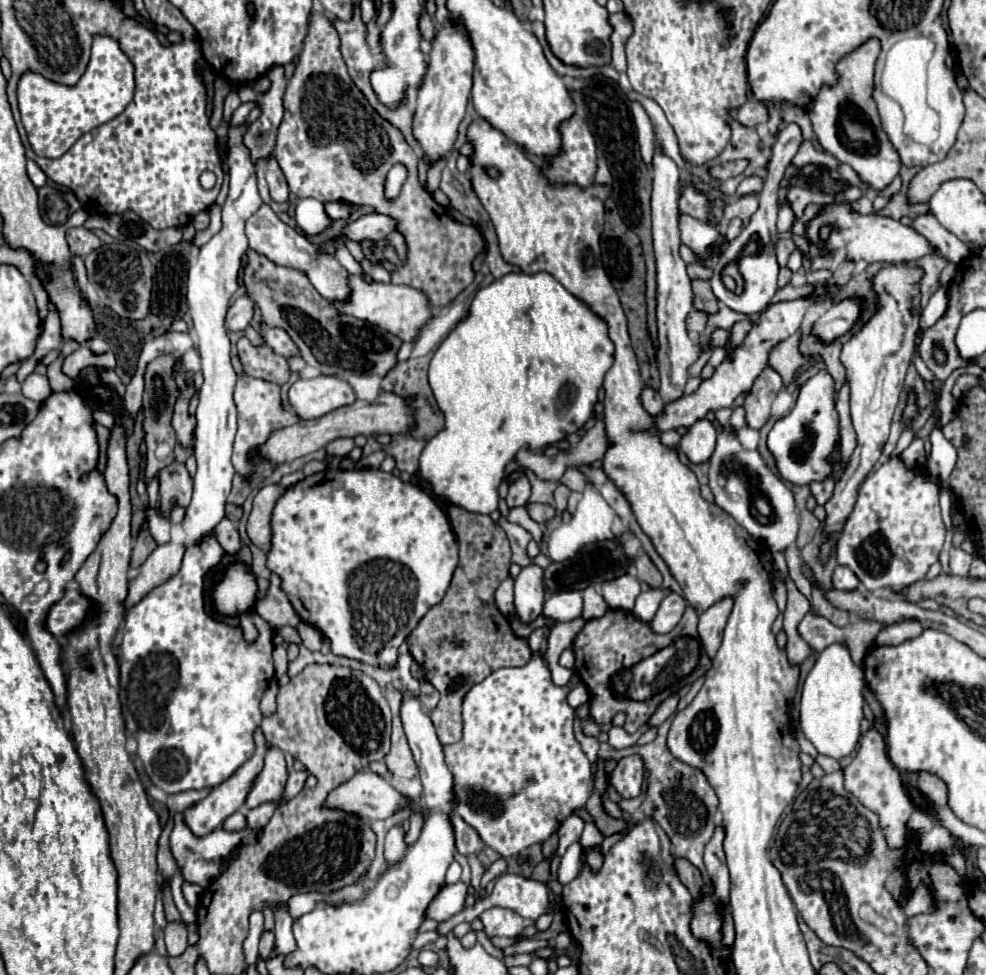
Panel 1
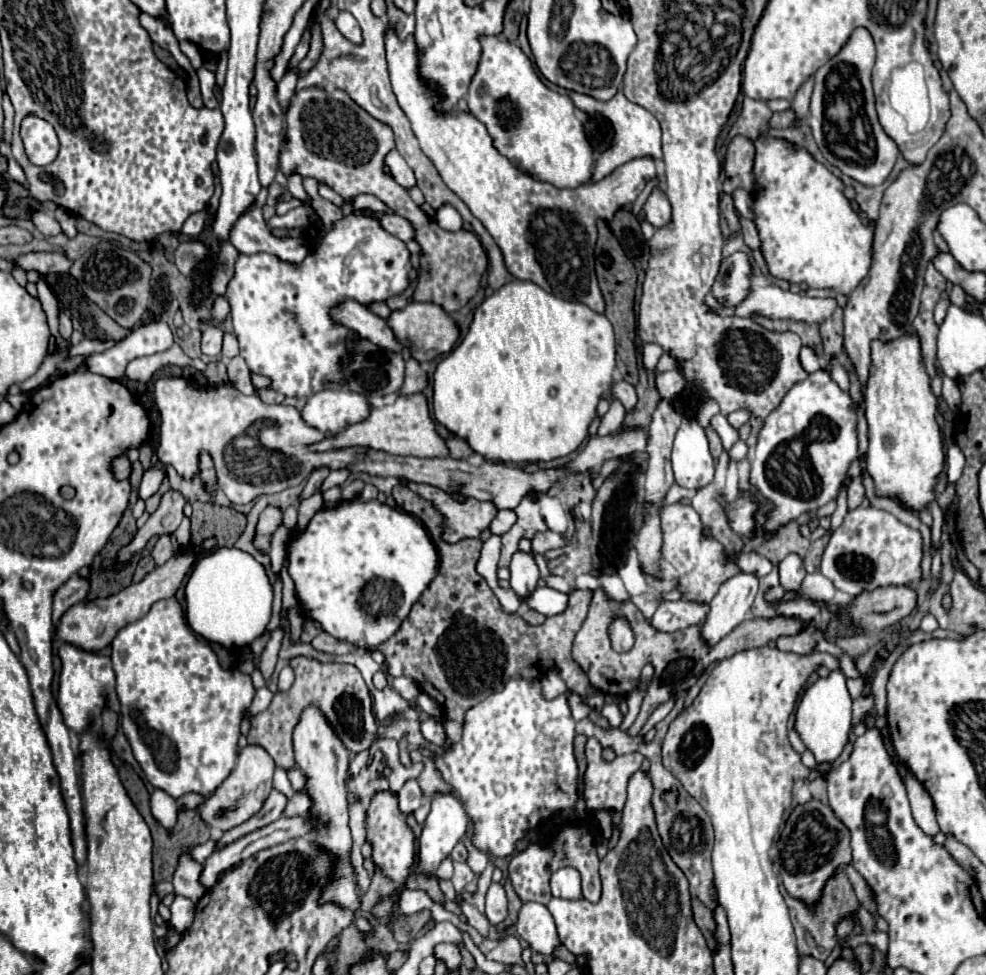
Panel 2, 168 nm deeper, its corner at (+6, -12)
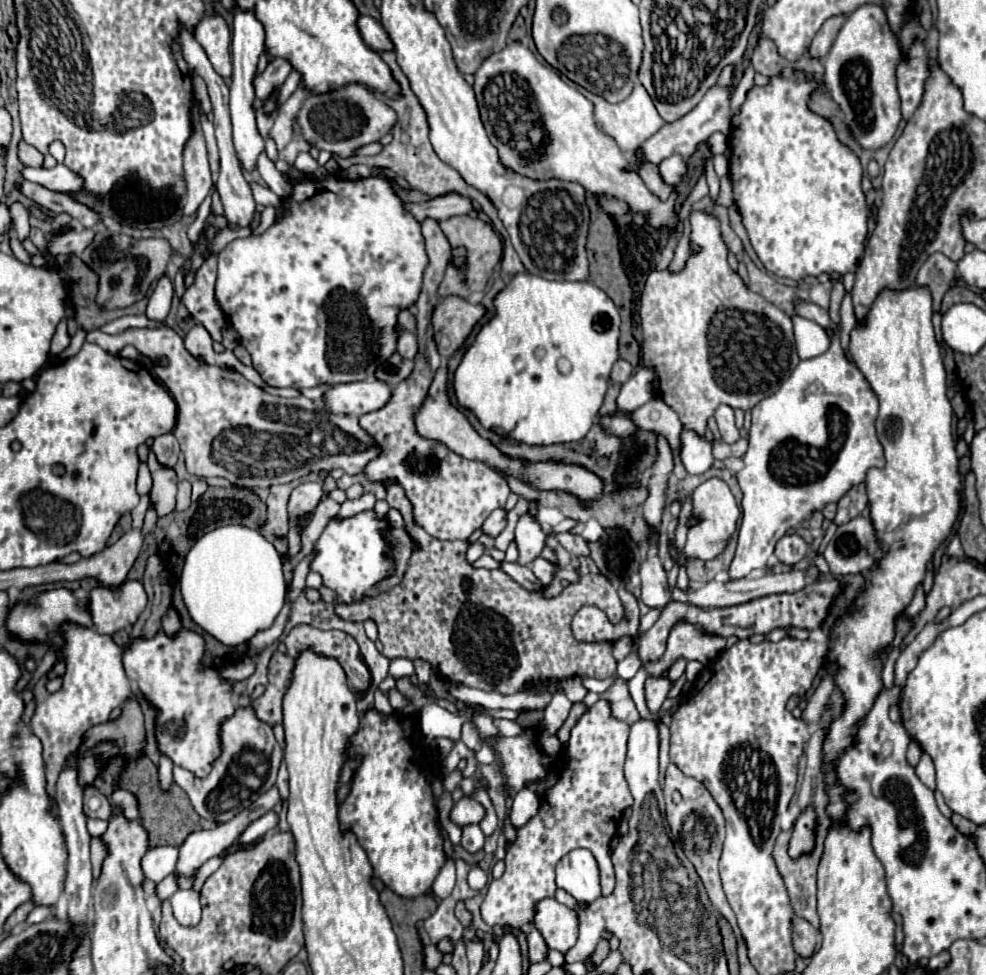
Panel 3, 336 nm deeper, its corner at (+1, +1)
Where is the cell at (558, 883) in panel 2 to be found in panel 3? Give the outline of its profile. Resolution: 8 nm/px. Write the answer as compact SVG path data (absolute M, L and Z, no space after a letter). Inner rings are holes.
M574 849L556 865L556 885L572 893L578 901L600 897L598 865L588 849Z

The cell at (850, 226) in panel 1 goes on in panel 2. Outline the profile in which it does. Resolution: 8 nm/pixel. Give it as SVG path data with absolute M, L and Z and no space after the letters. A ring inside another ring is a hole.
M767 134L755 138L753 144L757 192L753 194L751 210L769 274L789 284L833 288L849 296L869 272L873 230L863 226L845 198L845 184L805 148L797 148L785 138Z

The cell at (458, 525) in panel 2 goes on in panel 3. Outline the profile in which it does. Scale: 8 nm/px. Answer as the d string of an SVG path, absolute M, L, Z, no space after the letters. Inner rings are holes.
M424 221L422 235L426 241L426 253L430 261L424 271L422 289L416 301L418 353L414 357L414 371L406 381L394 387L390 401L382 409L360 417L360 425L382 445L382 457L370 461L370 465L366 465L364 471L372 481L398 481L406 489L406 497L410 497L414 505L416 521L430 535L442 541L452 541L468 539L476 529L482 527L482 523L494 509L504 507L510 495L510 487L506 479L498 475L490 465L482 461L464 459L446 449L442 443L420 437L414 429L414 409L418 409L418 405L424 401L426 389L430 387L430 381L434 379L440 367L440 355L436 351L430 329L430 313L438 303L436 289L444 277L446 265L452 255L450 243L446 241L442 229L438 229L438 221Z

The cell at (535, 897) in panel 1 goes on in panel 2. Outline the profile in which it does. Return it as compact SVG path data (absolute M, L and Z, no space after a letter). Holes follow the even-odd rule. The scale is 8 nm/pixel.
M527 902L519 910L517 934L539 954L553 954L553 950L561 946L551 912L537 902Z

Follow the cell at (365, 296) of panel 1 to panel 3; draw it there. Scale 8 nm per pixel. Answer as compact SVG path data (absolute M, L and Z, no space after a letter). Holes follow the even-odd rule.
M456 295L442 299L432 311L432 329L438 353L444 357L454 355L472 327L482 319L484 311L486 309L482 305L472 305Z

